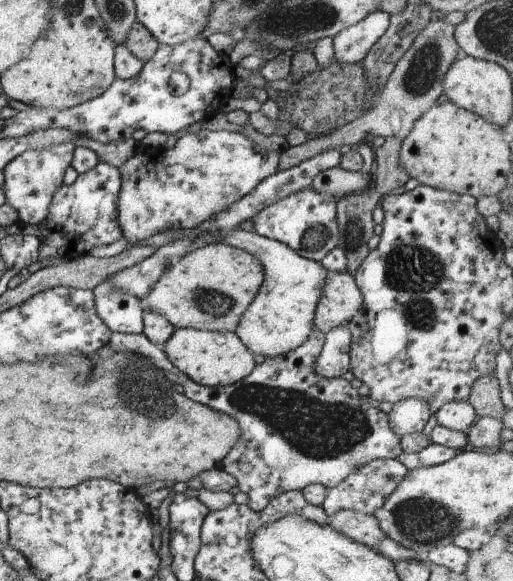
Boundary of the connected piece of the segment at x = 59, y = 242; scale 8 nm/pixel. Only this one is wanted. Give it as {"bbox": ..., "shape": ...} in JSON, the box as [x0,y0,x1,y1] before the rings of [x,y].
{"bbox":[37,161,122,268],"shape":[[[99,161],[90,171],[79,174],[76,181],[68,185],[63,183],[56,189],[56,193],[52,195],[48,217],[38,225],[40,250],[37,261],[41,262],[42,268],[90,253],[93,248],[110,245],[122,237],[122,230],[116,219],[120,187],[119,169]]]}

